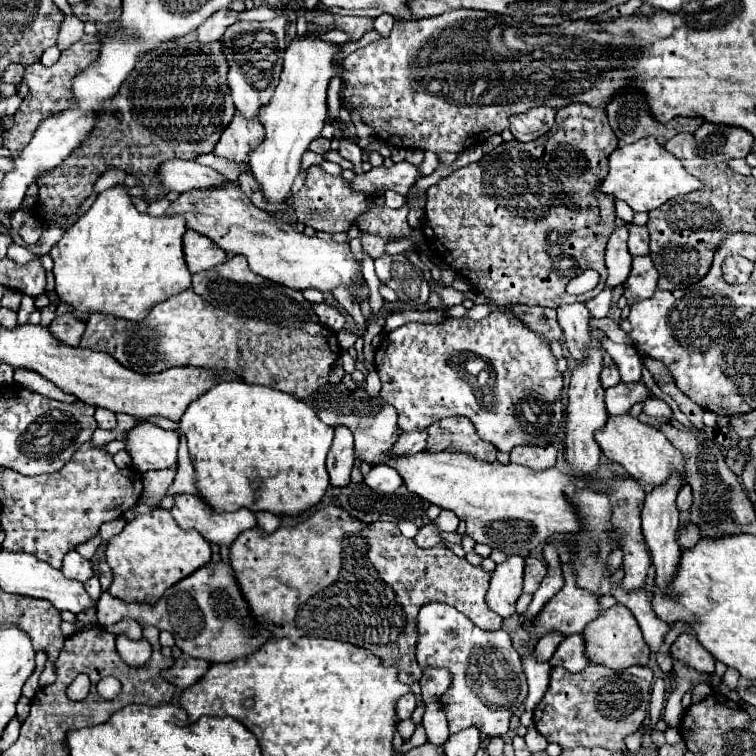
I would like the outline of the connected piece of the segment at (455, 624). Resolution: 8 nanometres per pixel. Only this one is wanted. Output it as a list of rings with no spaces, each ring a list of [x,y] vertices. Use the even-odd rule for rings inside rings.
[[[429,603],[419,611],[419,639],[417,639],[417,663],[427,667],[445,667],[451,673],[451,685],[445,695],[441,695],[439,703],[445,711],[447,705],[447,723],[449,733],[459,733],[467,727],[477,727],[487,737],[501,737],[509,731],[509,719],[511,715],[521,707],[525,701],[525,673],[521,659],[515,657],[515,647],[511,645],[509,635],[499,631],[481,631],[473,625],[473,621],[457,611],[455,607],[449,607],[445,603]]]

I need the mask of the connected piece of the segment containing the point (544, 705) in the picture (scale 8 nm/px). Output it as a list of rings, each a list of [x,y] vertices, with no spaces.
[[[589,663],[581,673],[569,673],[563,667],[553,667],[549,689],[533,711],[535,727],[549,743],[559,743],[563,749],[583,745],[583,747],[607,747],[611,751],[623,751],[627,749],[623,739],[633,731],[637,731],[643,719],[647,717],[651,685],[653,685],[653,671],[649,667],[627,667],[625,671],[613,671],[609,667]]]

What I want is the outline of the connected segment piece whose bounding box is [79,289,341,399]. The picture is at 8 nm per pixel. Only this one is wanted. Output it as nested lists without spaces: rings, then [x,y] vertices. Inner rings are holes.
[[[193,289],[155,305],[139,323],[111,315],[91,315],[79,347],[105,351],[123,367],[137,373],[161,373],[183,365],[199,365],[215,371],[229,369],[247,383],[275,385],[277,391],[291,393],[297,399],[305,399],[325,385],[329,371],[341,355],[335,333],[321,323],[279,327],[275,323],[235,317],[211,307]]]

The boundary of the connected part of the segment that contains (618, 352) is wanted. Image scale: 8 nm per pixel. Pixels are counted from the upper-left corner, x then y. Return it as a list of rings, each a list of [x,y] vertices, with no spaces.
[[[607,337],[601,339],[601,347],[611,355],[611,359],[615,361],[615,365],[619,367],[623,383],[635,383],[635,381],[641,379],[643,365],[641,365],[639,353],[633,347],[629,347],[629,345],[617,345],[617,343],[613,343]]]

